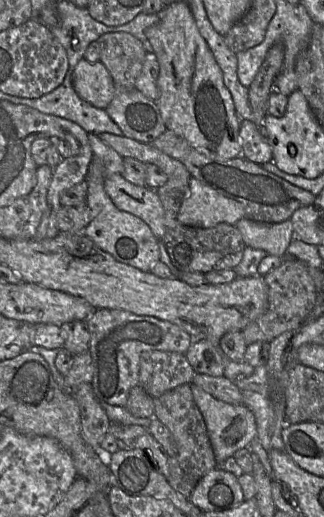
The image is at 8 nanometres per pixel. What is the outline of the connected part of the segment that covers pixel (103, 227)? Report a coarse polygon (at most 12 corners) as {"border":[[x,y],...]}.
{"border":[[103,165],[89,166],[83,233],[117,261],[149,272],[159,240],[104,190]]}

